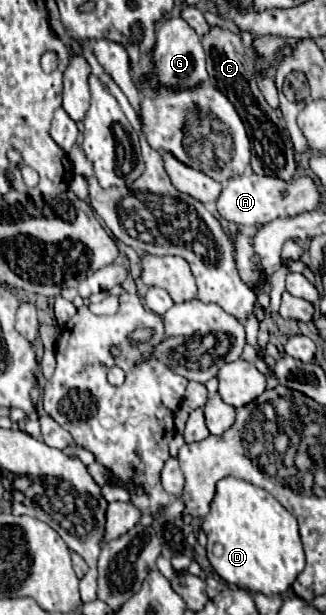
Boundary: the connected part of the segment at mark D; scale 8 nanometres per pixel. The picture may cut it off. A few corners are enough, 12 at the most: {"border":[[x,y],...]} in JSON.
{"border":[[225,477],[203,531],[223,581],[281,595],[305,567],[297,519]]}

